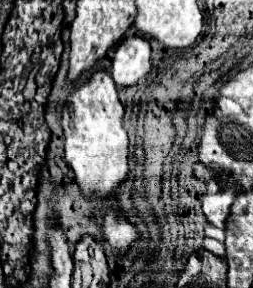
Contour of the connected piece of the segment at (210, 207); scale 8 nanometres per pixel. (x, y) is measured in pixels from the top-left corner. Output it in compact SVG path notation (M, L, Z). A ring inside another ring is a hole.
M227 189L217 194L205 194L201 200L201 210L205 214L205 218L209 220L209 224L223 228L225 220L229 216L229 208L235 200L237 189Z

